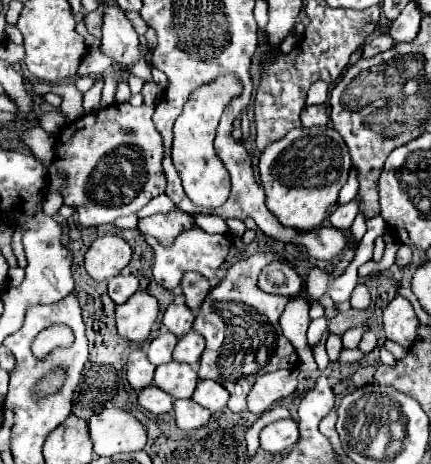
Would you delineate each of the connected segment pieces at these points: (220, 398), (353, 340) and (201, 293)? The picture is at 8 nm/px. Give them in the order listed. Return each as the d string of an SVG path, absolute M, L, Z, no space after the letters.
M198 380L198 386L194 390L192 400L212 412L218 412L218 410L226 408L228 390L222 388L222 384L218 384L214 380Z
M356 326L356 328L350 328L350 330L342 336L344 348L356 348L358 342L360 342L360 338L362 338L362 334L364 334L366 330L368 330L368 326Z
M194 272L184 274L180 286L182 286L182 292L184 292L184 296L186 296L186 306L192 308L192 310L198 310L198 308L202 306L204 298L206 298L208 292L210 292L208 280L206 280L202 274L194 274Z

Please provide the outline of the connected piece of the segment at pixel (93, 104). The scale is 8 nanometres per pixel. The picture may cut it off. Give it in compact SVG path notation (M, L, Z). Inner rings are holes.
M96 78L94 86L84 94L84 110L86 112L92 112L92 110L98 110L100 108L100 94L102 94L102 78Z

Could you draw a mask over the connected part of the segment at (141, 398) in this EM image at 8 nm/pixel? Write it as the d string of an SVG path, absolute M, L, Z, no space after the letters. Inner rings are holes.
M150 384L138 392L138 402L144 410L148 410L152 414L164 414L164 412L172 410L174 398L166 392L162 392L160 388L156 388L154 384Z

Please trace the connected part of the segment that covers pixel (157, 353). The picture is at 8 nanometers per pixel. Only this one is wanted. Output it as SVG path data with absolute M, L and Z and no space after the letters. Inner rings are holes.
M160 330L160 334L150 342L150 354L148 354L150 362L154 366L170 362L176 342L178 342L178 338L170 330Z

